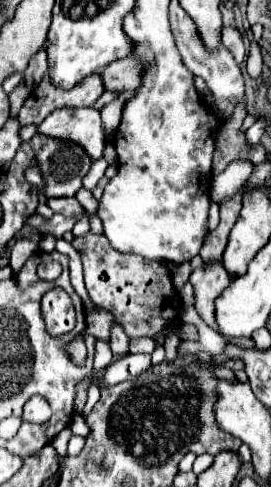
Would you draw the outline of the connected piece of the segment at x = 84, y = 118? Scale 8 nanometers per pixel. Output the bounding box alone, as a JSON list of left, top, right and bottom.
[38,108,104,160]

